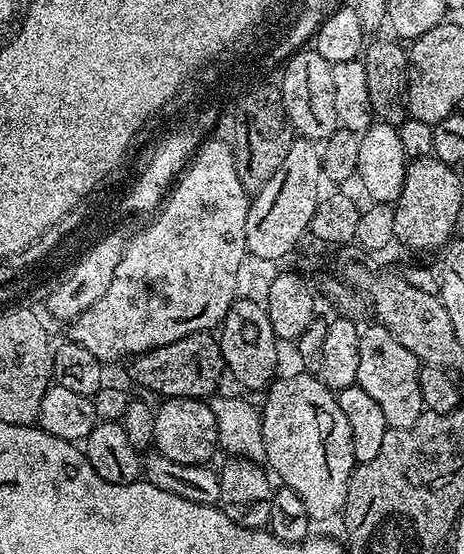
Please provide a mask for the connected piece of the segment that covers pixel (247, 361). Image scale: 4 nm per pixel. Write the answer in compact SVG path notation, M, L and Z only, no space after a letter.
M238 298L221 323L219 343L227 371L246 388L263 391L275 379L279 341L270 324L267 309L258 303Z

